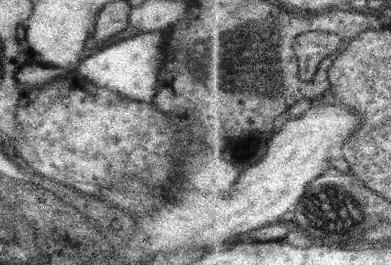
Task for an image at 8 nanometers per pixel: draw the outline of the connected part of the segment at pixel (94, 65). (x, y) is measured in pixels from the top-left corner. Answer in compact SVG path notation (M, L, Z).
M157 30L155 33L145 32L120 40L119 43L111 44L81 60L77 73L89 79L91 83L97 83L99 87L117 91L127 99L149 103L156 93L157 71L163 65L163 35L161 30Z

